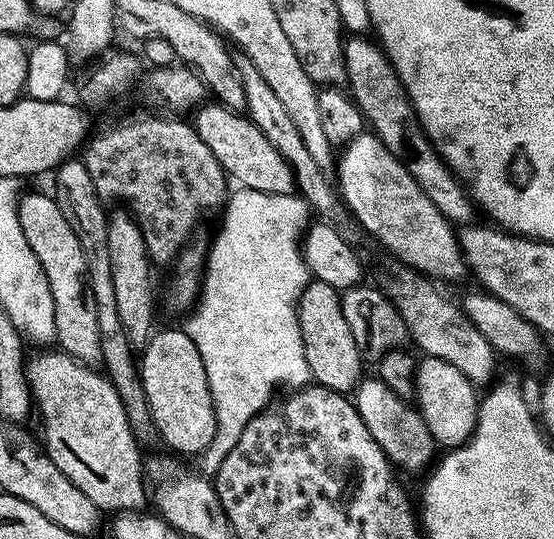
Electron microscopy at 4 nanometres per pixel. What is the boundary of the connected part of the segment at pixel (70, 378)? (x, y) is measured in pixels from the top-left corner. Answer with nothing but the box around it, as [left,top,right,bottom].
[25,351,147,510]

